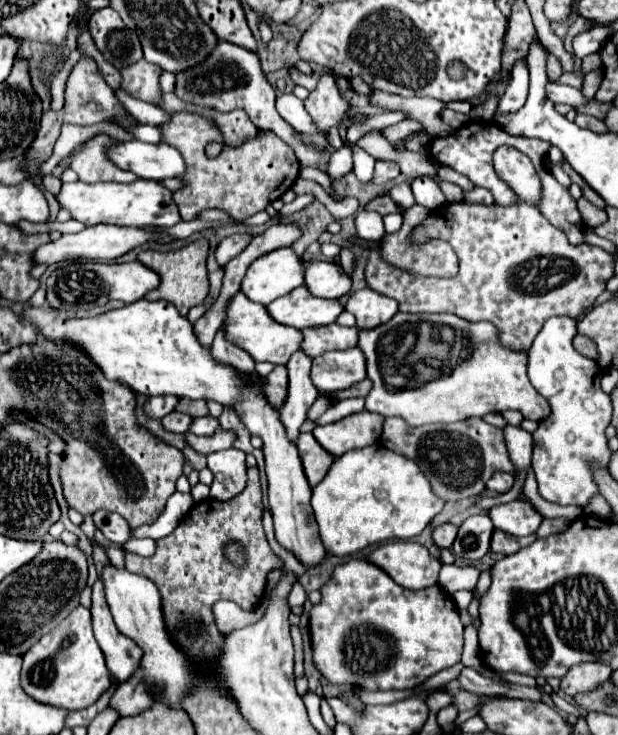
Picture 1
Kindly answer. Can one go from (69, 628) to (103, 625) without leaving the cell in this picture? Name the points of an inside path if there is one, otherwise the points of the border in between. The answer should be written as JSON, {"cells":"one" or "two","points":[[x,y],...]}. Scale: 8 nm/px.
{"cells":"two","points":[[90,609],[96,641],[104,652],[106,665],[114,679]]}

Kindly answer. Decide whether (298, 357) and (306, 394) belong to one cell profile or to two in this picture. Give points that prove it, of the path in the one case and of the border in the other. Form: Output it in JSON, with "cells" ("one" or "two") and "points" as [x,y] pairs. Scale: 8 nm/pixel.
{"cells":"one","points":[[302,361]]}

